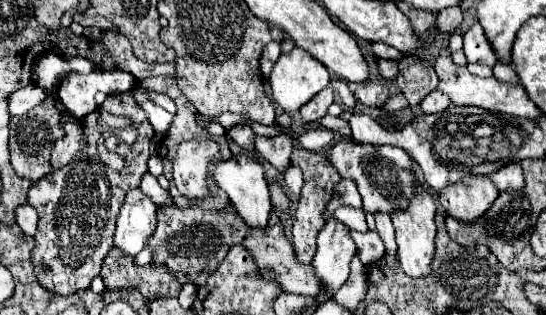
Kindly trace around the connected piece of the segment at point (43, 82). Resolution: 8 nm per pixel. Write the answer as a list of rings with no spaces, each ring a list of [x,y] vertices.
[[[43,52],[35,60],[35,78],[33,78],[33,82],[49,94],[49,92],[55,92],[55,84],[59,84],[59,80],[68,73],[73,71],[89,74],[89,70],[93,70],[93,68],[89,66],[89,62],[85,58],[77,56],[73,60],[64,61],[58,56]]]

